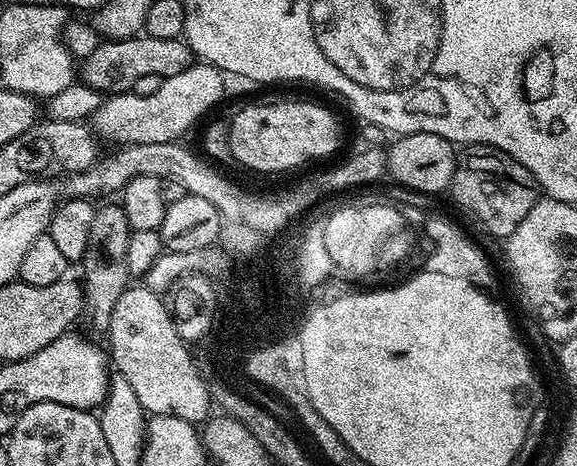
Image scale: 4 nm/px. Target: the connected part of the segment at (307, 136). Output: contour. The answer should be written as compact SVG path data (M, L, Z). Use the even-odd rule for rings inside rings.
M291 99L288 103L251 103L235 116L230 116L227 136L231 158L236 164L271 175L274 171L291 171L302 163L311 163L314 159L333 154L339 147L339 123L329 108L319 103L306 103L303 99Z

